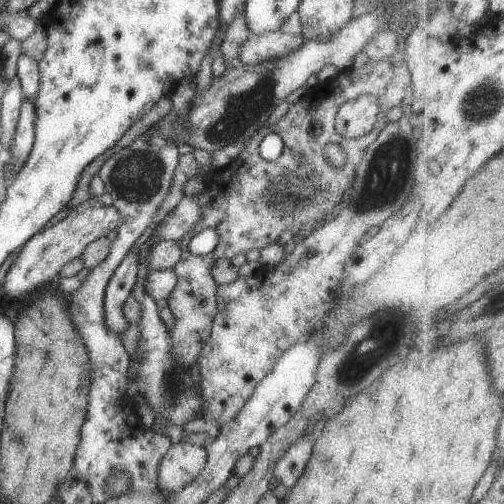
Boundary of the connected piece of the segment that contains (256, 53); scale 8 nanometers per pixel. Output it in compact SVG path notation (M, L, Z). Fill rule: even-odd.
M277 30L254 35L250 32L237 56L243 65L259 64L295 52L304 41L300 33L290 35Z

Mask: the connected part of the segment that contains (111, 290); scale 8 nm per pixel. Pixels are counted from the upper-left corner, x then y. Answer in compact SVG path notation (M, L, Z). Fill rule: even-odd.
M131 248L115 268L109 284L103 294L103 312L105 312L105 326L113 334L121 334L127 328L125 318L121 316L121 304L131 295L133 286L137 282L137 262L139 262L140 248Z

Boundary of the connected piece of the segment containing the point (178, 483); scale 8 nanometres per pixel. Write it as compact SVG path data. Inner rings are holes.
M179 441L161 457L157 467L159 491L172 493L190 483L204 467L207 451L200 446Z

